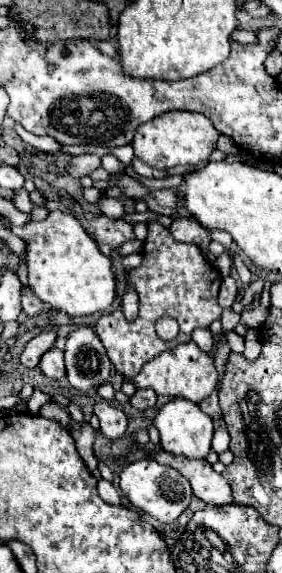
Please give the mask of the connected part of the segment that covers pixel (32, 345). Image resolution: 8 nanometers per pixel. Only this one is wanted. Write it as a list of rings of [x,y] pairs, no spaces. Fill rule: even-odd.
[[[53,330],[41,332],[39,336],[35,336],[35,338],[25,346],[25,350],[23,350],[23,354],[21,354],[23,366],[25,366],[25,368],[37,368],[41,356],[53,346],[55,338],[57,338],[57,334],[55,334]]]

